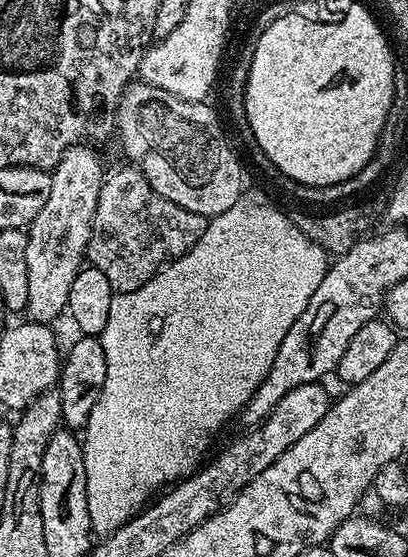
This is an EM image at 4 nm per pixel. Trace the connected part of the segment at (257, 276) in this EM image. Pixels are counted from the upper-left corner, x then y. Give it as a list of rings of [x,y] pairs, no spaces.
[[[253,193],[250,197],[249,194],[240,197],[235,207],[231,207],[231,211],[212,218],[206,224],[199,243],[195,243],[195,247],[191,247],[189,253],[183,254],[179,259],[169,262],[164,269],[160,269],[150,281],[143,283],[143,287],[126,293],[114,293],[111,299],[111,319],[107,319],[107,327],[100,335],[103,351],[107,355],[107,379],[103,383],[99,403],[95,403],[95,411],[91,411],[91,419],[83,430],[87,467],[87,511],[91,515],[94,534],[108,535],[119,526],[126,525],[145,508],[154,494],[164,490],[170,483],[177,483],[190,476],[198,468],[202,460],[200,457],[208,451],[213,436],[232,417],[234,420],[240,414],[253,392],[271,371],[271,365],[275,362],[275,355],[279,351],[284,335],[295,323],[295,319],[303,314],[307,303],[311,303],[311,295],[315,295],[315,287],[323,283],[326,268],[325,250],[320,249],[311,239],[307,239],[307,235],[295,223],[294,218],[288,217],[283,210],[276,209],[263,194]]]

